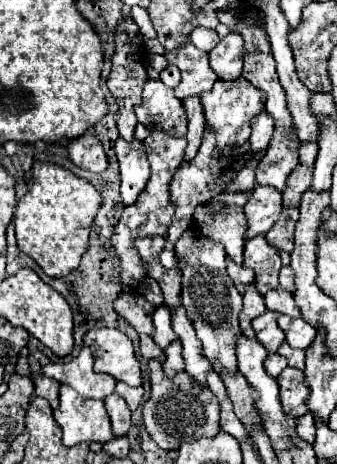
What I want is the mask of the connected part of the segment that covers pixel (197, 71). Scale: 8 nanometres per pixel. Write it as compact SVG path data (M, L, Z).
M188 42L186 46L168 52L166 54L168 64L176 64L176 68L182 74L180 84L174 88L176 98L186 98L186 96L200 96L212 88L212 84L218 80L218 76L212 72L208 64L208 54L192 46Z

